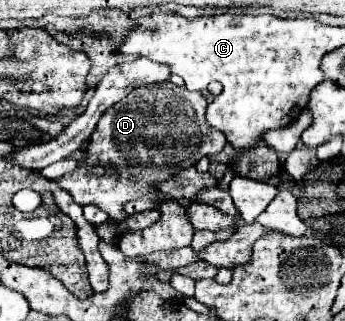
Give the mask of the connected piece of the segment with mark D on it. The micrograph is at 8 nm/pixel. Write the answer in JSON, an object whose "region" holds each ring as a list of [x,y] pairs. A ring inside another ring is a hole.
{"region":[[[172,82],[150,84],[132,90],[124,100],[110,106],[98,120],[90,156],[86,162],[80,162],[78,170],[58,178],[56,182],[70,190],[72,198],[78,204],[96,204],[112,220],[126,218],[122,206],[128,200],[136,200],[146,192],[154,192],[154,182],[166,180],[168,176],[194,166],[202,156],[216,156],[226,146],[224,134],[206,134],[206,98],[204,94],[190,92],[188,88],[176,86]],[[110,162],[116,168],[116,176],[104,174],[94,176],[88,168],[104,166]]]}

